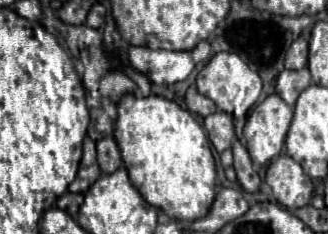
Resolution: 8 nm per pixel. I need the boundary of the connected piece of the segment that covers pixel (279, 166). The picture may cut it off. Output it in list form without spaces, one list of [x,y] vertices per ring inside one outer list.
[[[279,155],[271,161],[265,181],[271,187],[273,197],[287,209],[297,209],[311,201],[311,177],[305,175],[301,165],[293,161],[289,155]]]

